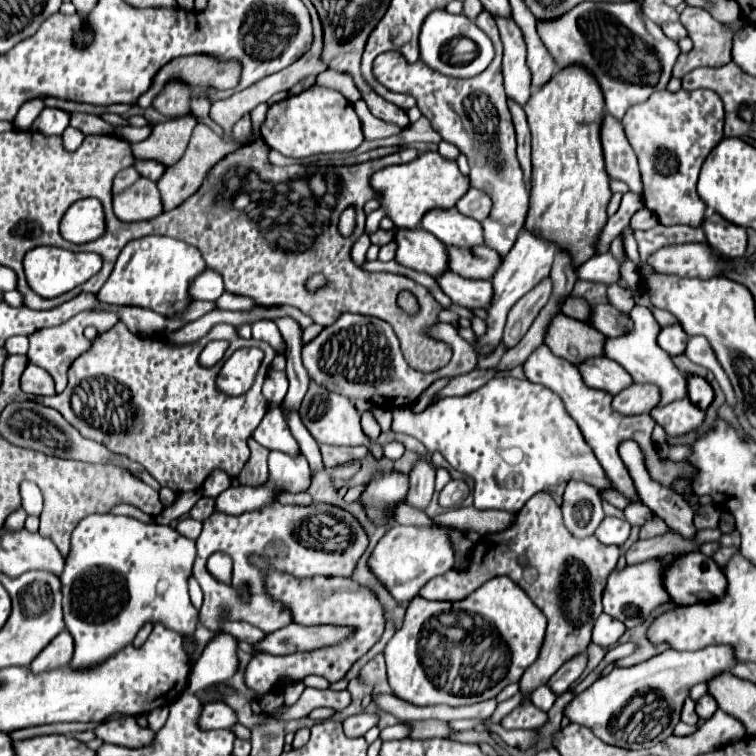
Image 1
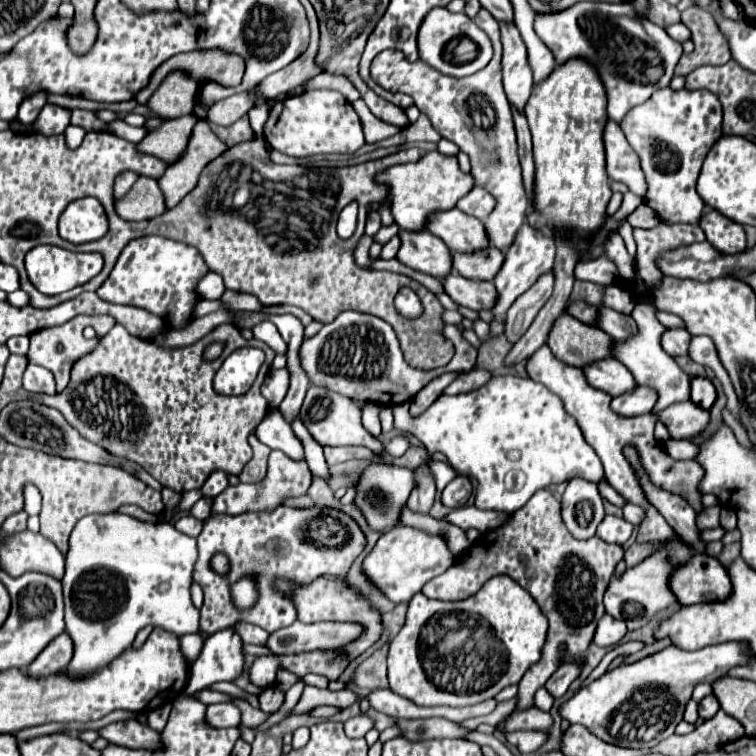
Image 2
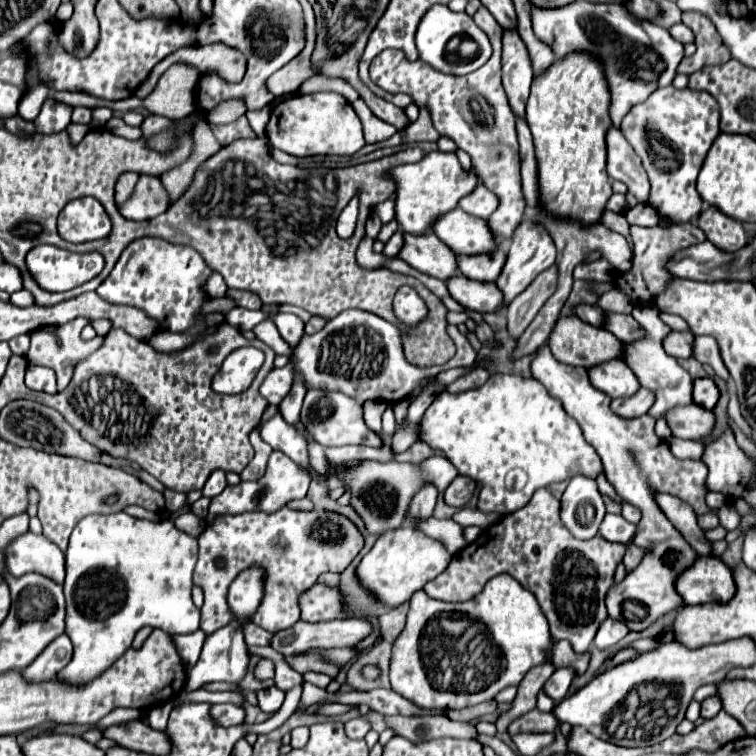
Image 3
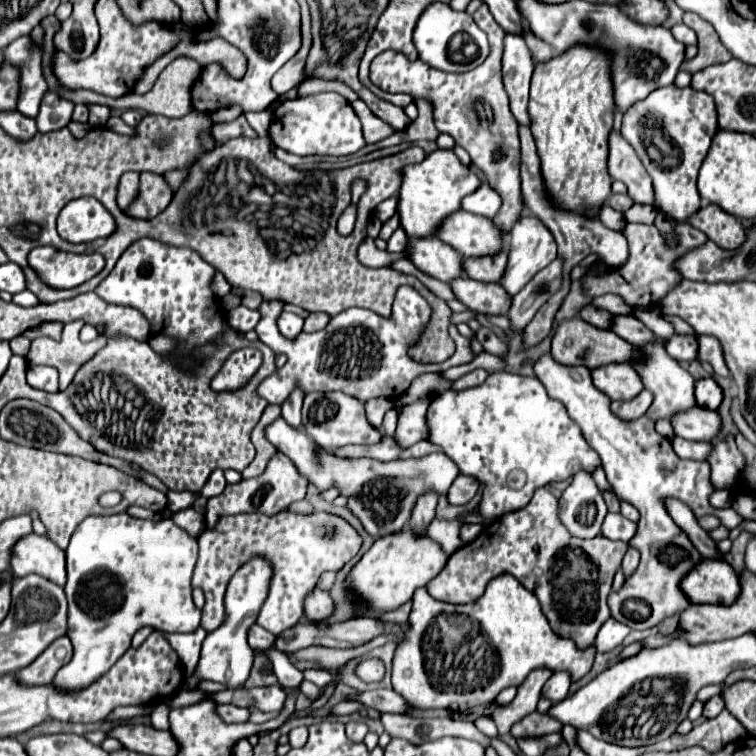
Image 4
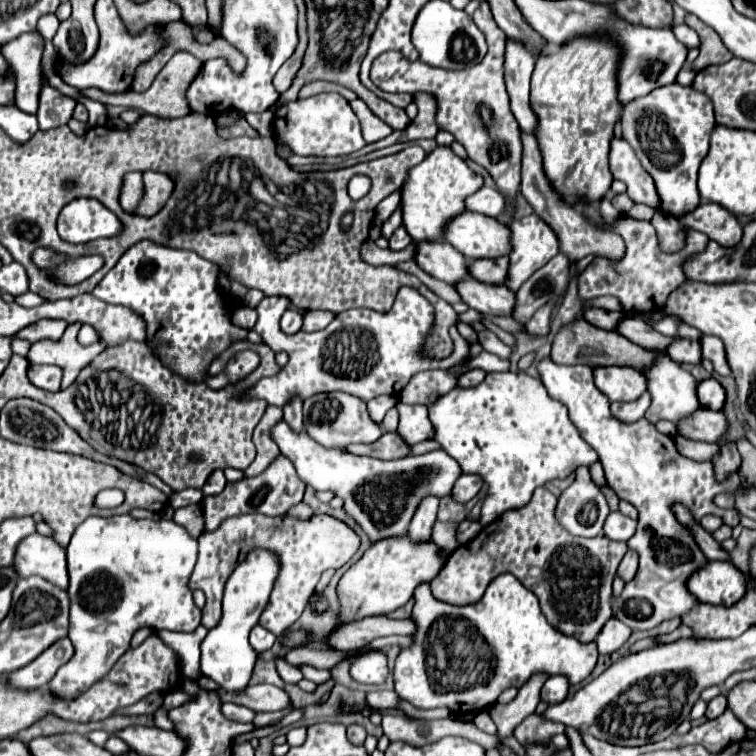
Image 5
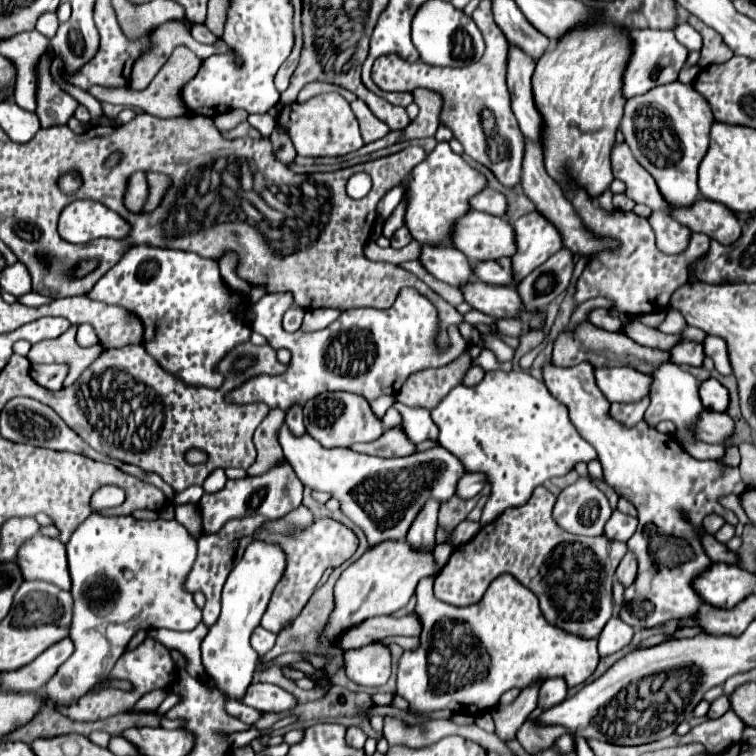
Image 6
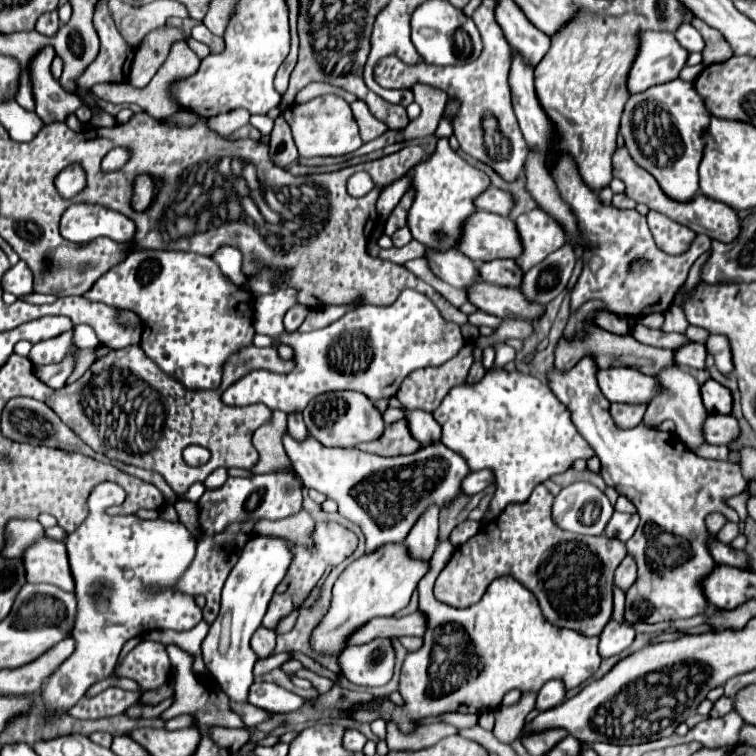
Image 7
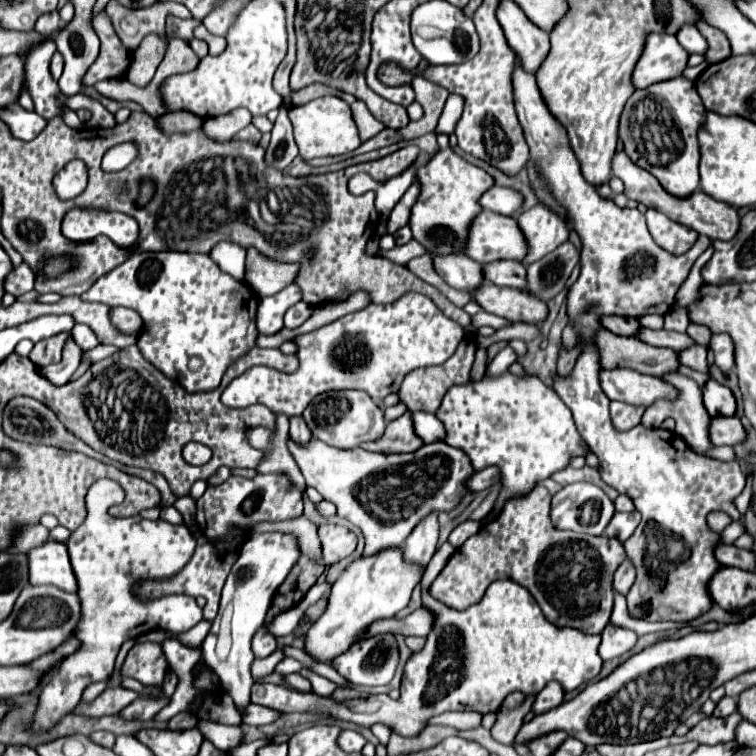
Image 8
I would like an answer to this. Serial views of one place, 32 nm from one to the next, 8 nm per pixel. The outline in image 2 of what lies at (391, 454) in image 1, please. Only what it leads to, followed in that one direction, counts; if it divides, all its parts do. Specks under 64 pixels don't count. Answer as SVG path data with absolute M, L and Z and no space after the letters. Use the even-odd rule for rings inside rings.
M398 434L398 436L394 436L386 446L384 446L384 450L392 456L392 458L398 458L398 456L402 456L406 450L410 448L410 440L408 440L408 434L406 436L402 436L402 434Z

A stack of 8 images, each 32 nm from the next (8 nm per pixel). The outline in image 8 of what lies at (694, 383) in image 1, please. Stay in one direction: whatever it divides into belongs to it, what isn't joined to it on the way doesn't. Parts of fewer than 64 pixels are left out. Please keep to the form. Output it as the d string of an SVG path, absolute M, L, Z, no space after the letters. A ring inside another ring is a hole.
M710 378L702 392L704 392L704 406L712 418L736 414L736 398L730 392L730 388L726 388Z

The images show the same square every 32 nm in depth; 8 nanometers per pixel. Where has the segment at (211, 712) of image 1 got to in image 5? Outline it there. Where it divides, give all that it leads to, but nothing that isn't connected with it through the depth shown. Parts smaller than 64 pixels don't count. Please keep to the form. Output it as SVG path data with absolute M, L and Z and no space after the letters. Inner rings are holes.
M226 702L222 704L222 712L226 718L230 720L238 720L238 722L252 722L256 712L246 708L246 706L240 706L240 704L234 704L234 702Z

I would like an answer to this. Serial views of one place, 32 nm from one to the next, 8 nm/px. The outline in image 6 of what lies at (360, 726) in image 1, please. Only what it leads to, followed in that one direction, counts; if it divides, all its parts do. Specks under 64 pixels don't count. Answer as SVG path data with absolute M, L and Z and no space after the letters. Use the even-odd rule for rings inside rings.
M348 728L348 732L346 732L346 744L350 748L360 750L360 748L364 748L364 742L366 742L366 734L360 728Z

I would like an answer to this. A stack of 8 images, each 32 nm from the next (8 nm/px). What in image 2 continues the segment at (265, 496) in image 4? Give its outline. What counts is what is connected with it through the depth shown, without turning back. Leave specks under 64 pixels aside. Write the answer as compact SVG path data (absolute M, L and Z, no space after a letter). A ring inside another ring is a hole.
M270 452L270 462L268 462L268 472L262 482L256 484L238 484L238 486L228 486L220 495L213 499L211 511L213 514L222 513L238 515L242 512L254 512L254 510L274 510L278 504L282 504L286 498L294 496L304 496L308 486L312 482L312 474L304 462L294 462L282 452Z

